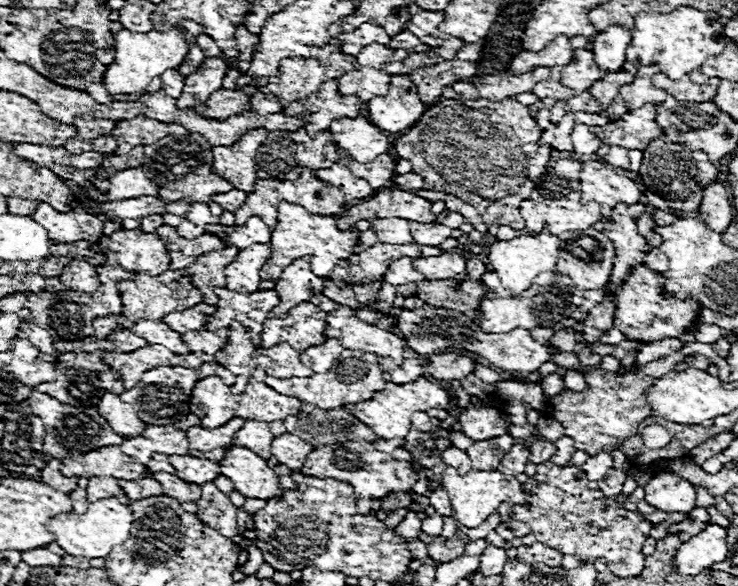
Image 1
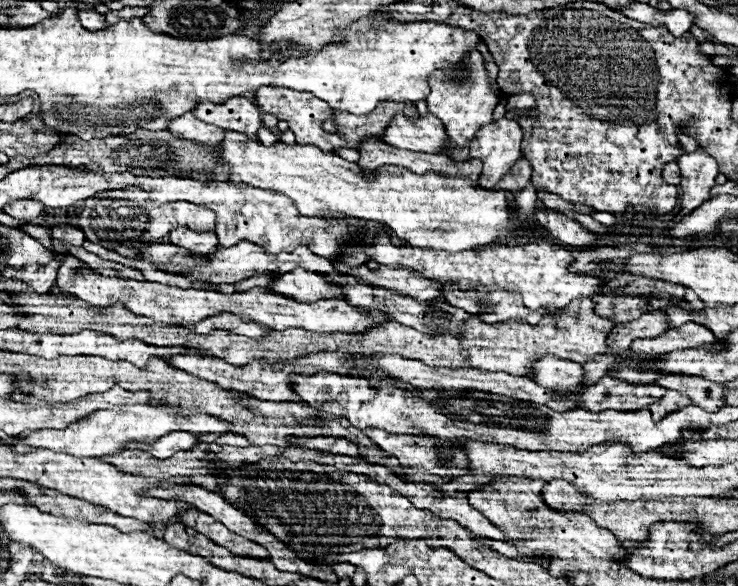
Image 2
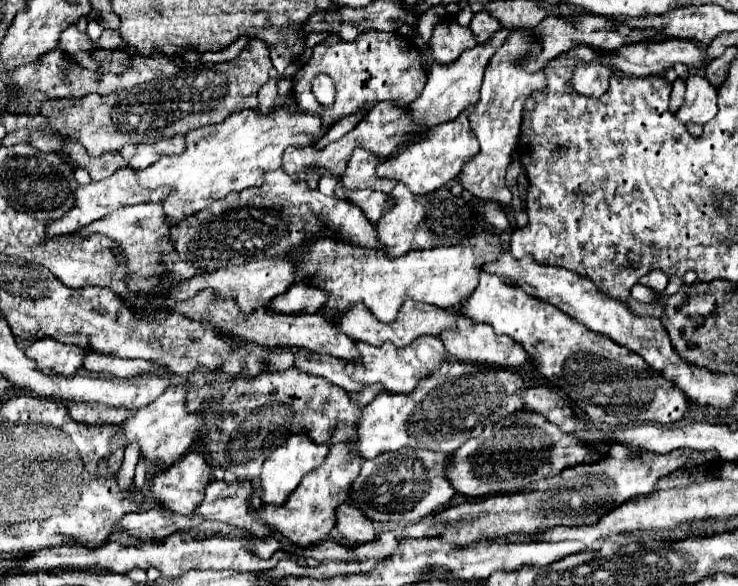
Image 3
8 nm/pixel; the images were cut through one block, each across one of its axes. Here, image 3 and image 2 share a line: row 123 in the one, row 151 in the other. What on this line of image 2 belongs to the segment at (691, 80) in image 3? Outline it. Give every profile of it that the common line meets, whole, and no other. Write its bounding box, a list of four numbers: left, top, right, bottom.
[674,148,718,222]

